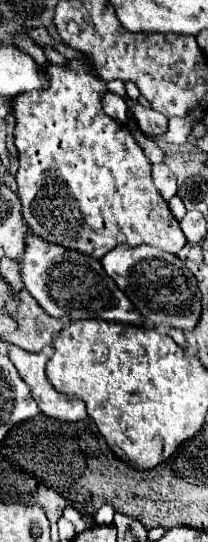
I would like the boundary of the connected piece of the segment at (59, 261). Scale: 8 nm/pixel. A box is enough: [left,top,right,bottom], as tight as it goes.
[20,230,144,324]

